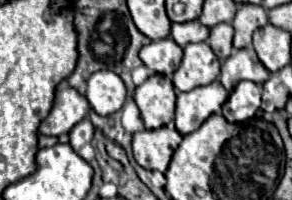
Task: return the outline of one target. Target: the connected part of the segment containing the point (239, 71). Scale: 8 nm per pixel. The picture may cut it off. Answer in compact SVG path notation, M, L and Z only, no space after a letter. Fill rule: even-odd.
M243 48L243 50L233 50L233 54L221 64L221 84L225 86L227 92L231 92L237 82L241 80L251 80L255 84L263 84L269 78L269 70L261 66L261 60L257 58L253 48Z

